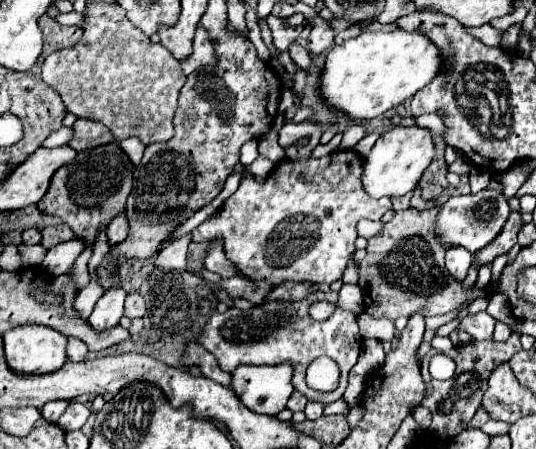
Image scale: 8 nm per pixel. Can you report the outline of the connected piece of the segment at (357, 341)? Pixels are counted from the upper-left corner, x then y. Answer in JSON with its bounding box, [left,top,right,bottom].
[197,291,361,403]

